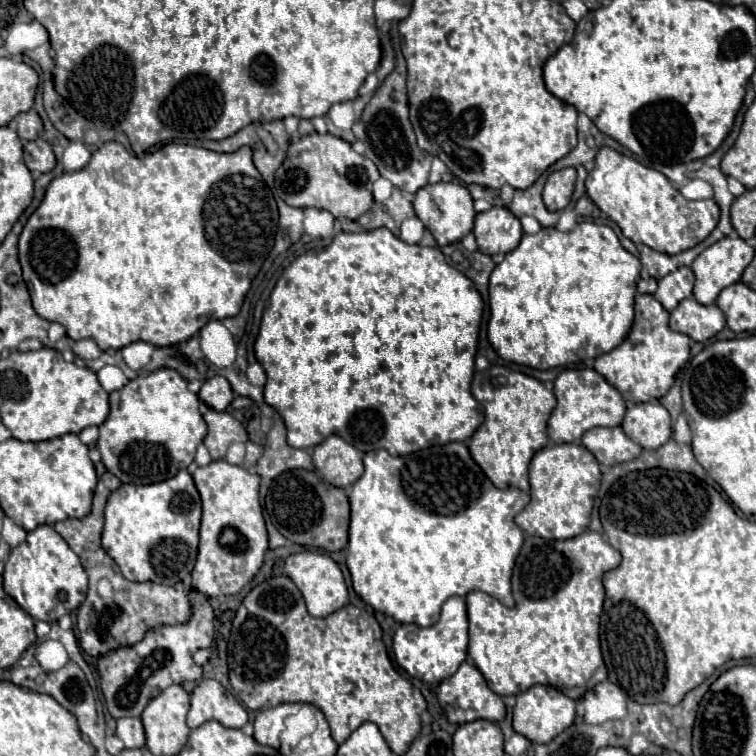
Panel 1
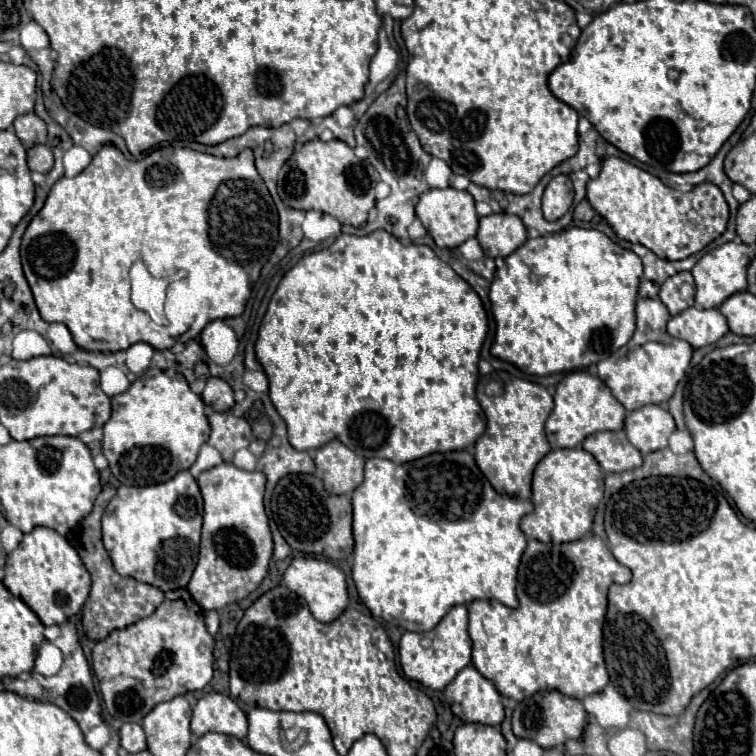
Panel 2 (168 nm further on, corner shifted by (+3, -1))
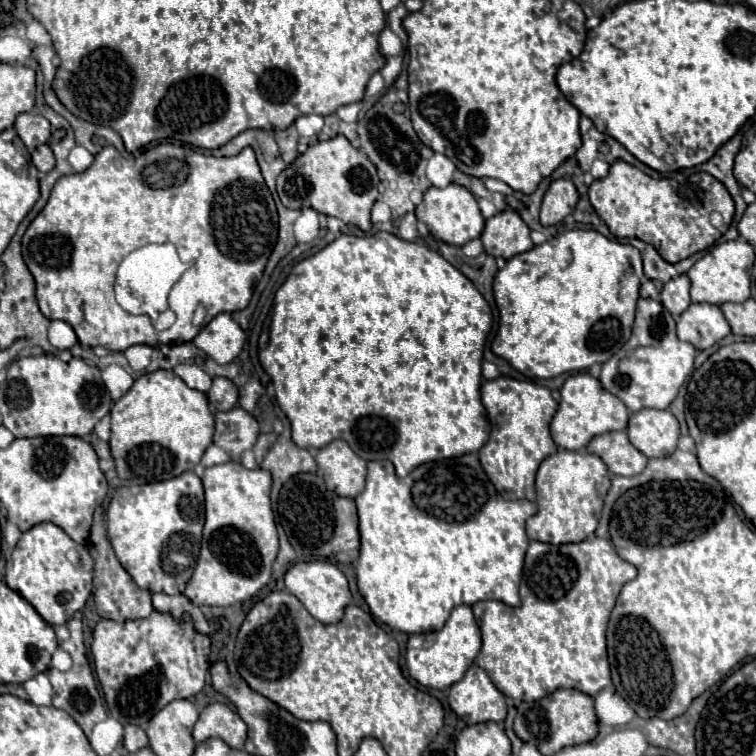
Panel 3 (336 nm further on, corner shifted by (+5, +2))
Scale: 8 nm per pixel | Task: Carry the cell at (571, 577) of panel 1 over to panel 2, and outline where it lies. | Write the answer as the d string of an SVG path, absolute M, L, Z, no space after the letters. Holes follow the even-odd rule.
M588 534L586 538L574 540L574 542L564 542L564 544L544 544L540 540L528 540L528 546L522 554L522 562L518 568L518 600L520 606L518 608L508 608L504 604L500 604L498 600L474 600L468 604L468 614L470 614L470 624L468 624L468 634L472 638L472 664L476 666L476 670L488 678L496 690L512 700L524 700L528 696L532 696L534 692L544 692L544 690L558 690L566 696L572 698L584 698L590 696L594 692L600 692L606 684L608 684L608 672L606 672L606 664L604 664L604 654L602 654L602 624L604 624L604 614L606 614L606 594L608 594L608 586L612 582L618 584L626 584L632 578L632 572L628 568L624 568L610 552L608 544L594 536Z

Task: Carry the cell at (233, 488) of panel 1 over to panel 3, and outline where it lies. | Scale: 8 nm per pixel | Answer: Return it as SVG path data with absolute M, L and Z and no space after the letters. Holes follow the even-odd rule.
M228 461L208 467L202 483L206 491L206 525L202 551L186 585L186 597L196 605L230 607L254 597L272 575L272 563L278 555L278 531L270 505L272 477L264 469L252 471L242 463Z

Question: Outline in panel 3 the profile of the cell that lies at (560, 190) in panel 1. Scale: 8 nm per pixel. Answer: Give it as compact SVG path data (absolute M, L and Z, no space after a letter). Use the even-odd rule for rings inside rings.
M568 177L552 181L552 185L548 187L548 191L542 199L540 223L544 227L560 223L566 215L570 215L574 211L576 203L578 203L578 191Z

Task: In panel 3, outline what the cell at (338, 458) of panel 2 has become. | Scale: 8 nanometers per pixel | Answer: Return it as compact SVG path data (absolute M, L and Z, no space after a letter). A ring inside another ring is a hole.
M338 439L322 447L316 455L316 463L324 473L326 487L340 497L356 497L364 489L366 461L358 457L346 441Z

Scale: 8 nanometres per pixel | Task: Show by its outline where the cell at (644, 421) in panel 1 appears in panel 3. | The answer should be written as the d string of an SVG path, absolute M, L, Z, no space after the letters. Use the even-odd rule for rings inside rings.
M642 409L630 417L626 433L646 457L670 457L678 445L680 425L670 411Z

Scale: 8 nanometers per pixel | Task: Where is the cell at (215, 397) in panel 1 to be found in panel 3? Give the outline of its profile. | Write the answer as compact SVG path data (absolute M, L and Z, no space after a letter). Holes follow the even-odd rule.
M214 377L208 401L216 411L230 411L238 405L238 387L226 377Z

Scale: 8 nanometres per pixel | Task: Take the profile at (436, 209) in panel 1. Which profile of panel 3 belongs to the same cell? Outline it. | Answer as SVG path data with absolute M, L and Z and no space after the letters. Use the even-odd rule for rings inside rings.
M450 183L444 189L430 187L424 193L424 201L416 207L416 217L418 217L418 221L422 221L428 227L428 231L436 239L440 239L448 245L458 245L458 247L466 245L472 239L478 239L482 235L482 229L486 223L486 219L482 217L480 209L478 209L476 197L466 187L456 185L456 183Z

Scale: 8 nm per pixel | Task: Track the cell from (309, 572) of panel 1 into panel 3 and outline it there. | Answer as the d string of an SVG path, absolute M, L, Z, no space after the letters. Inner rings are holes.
M308 561L308 563L296 563L286 573L286 589L298 597L298 601L308 609L308 613L318 619L324 625L338 623L344 615L346 605L352 601L352 593L348 589L346 575L330 561Z

